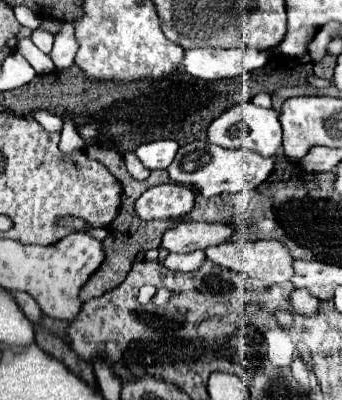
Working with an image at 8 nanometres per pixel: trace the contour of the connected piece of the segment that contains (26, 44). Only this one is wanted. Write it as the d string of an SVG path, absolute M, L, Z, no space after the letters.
M21 38L17 44L17 50L33 64L33 68L37 70L37 74L49 74L55 70L55 66L48 55L43 54L31 38Z

